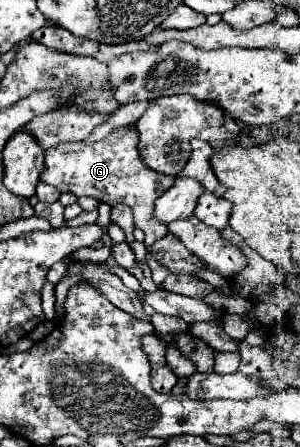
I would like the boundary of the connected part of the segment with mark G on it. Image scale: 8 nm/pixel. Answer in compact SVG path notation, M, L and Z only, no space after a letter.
M135 124L121 126L113 130L99 142L65 142L45 150L45 170L41 174L41 182L55 186L61 192L73 192L75 196L91 196L105 204L127 204L133 210L135 226L145 232L145 248L147 248L147 264L153 272L153 282L161 288L161 282L169 274L159 260L153 256L153 244L167 236L167 226L157 224L153 220L153 202L173 186L175 178L167 174L159 174L143 164L137 152L137 128Z

